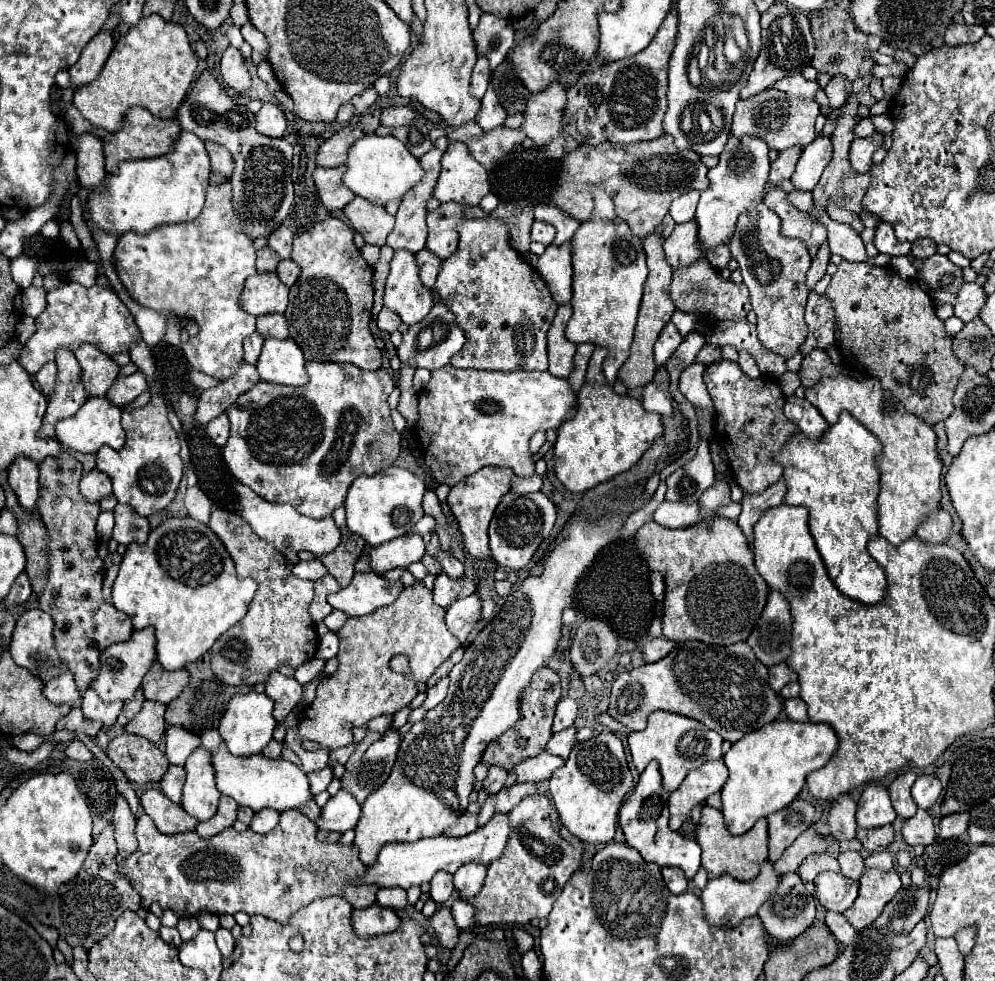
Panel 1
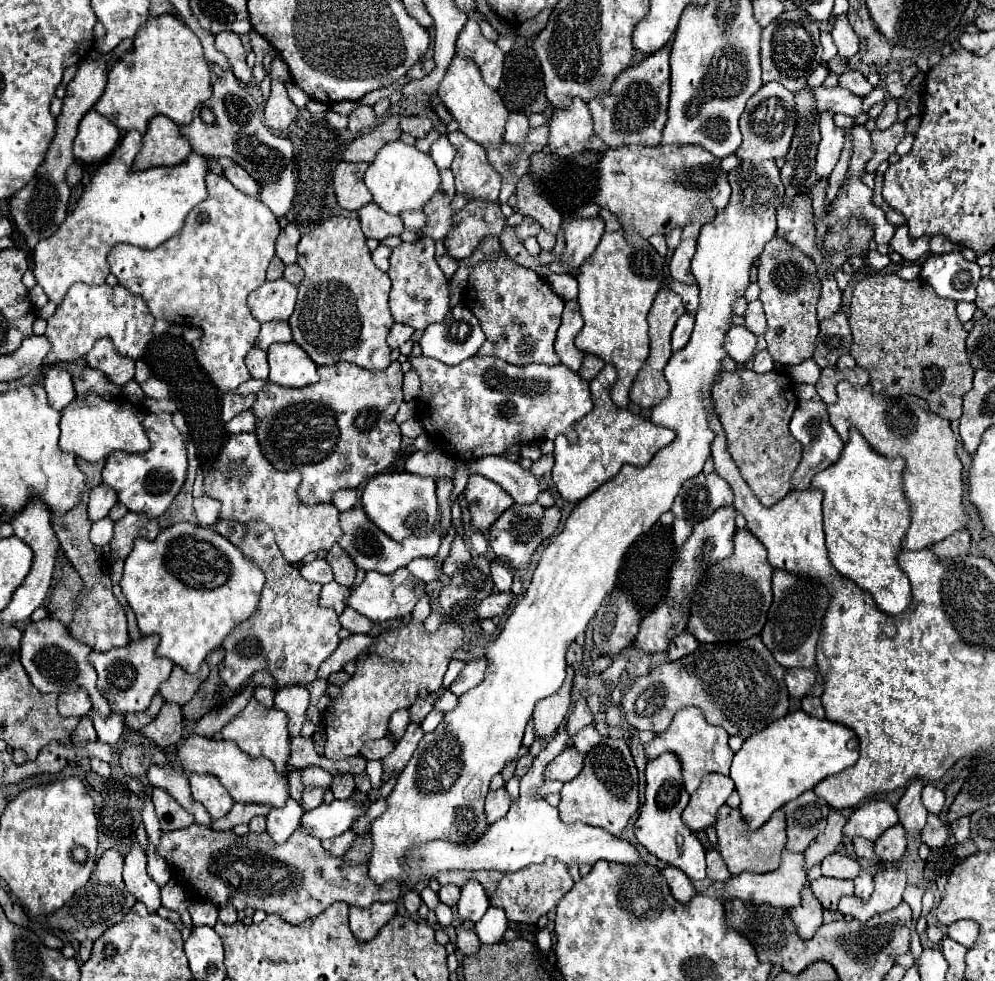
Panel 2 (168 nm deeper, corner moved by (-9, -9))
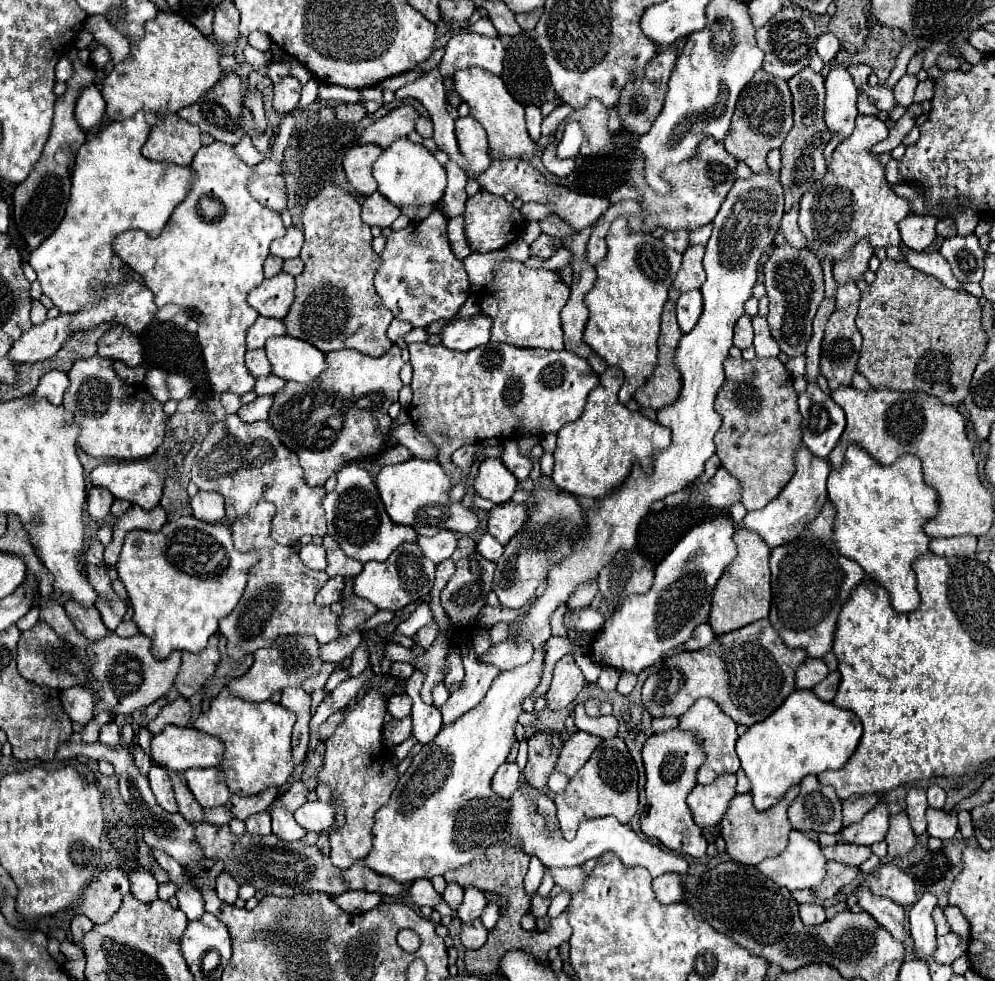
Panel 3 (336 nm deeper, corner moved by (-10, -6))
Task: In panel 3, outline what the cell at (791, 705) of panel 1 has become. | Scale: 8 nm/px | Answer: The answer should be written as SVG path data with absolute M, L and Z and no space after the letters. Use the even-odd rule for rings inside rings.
M832 671L824 681L820 681L820 685L816 685L816 697L820 697L822 701L832 701L834 695L836 695L836 689L838 689L838 681L840 681L840 673L838 671Z

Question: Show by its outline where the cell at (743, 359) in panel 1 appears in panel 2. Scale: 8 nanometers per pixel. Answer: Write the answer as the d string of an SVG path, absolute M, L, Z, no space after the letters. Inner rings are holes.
M761 350L753 356L753 370L755 372L769 372L771 368L775 368L775 362L767 350Z

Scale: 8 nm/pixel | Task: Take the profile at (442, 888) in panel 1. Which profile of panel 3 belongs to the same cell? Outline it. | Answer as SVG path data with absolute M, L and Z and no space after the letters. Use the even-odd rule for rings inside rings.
M448 883L448 887L446 887L446 891L442 893L442 897L444 897L444 901L446 901L452 909L458 909L460 903L462 903L462 893L464 893L464 889L462 889L460 885Z

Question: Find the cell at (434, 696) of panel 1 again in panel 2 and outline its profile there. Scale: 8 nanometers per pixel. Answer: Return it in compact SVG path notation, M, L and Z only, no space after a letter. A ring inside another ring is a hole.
M485 656L467 662L465 668L459 672L457 680L449 686L449 690L457 696L469 692L471 688L475 688L475 684L479 684L487 676L487 668L489 668L489 660Z

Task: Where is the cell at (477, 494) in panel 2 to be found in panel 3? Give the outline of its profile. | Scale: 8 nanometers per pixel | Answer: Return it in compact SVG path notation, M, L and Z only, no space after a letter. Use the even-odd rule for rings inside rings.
M484 459L474 479L476 493L496 505L510 501L516 491L516 485L518 483L514 475L504 467L500 459Z

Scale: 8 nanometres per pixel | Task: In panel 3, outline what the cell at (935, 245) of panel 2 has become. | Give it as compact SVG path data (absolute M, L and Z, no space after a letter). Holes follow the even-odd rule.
M948 217L948 219L940 219L938 225L936 225L936 233L942 237L942 239L950 239L956 235L956 227L954 227L954 219Z

